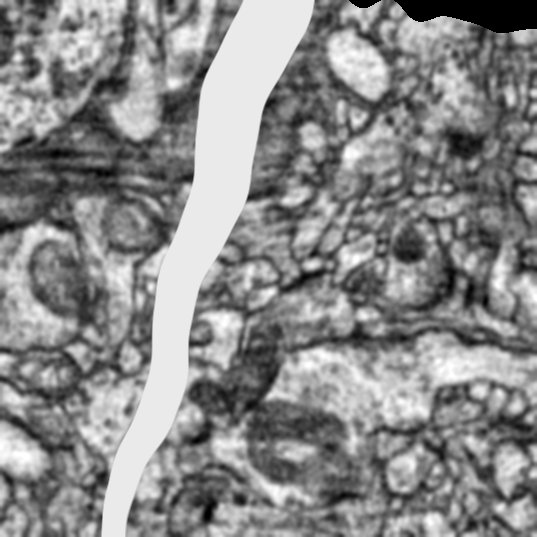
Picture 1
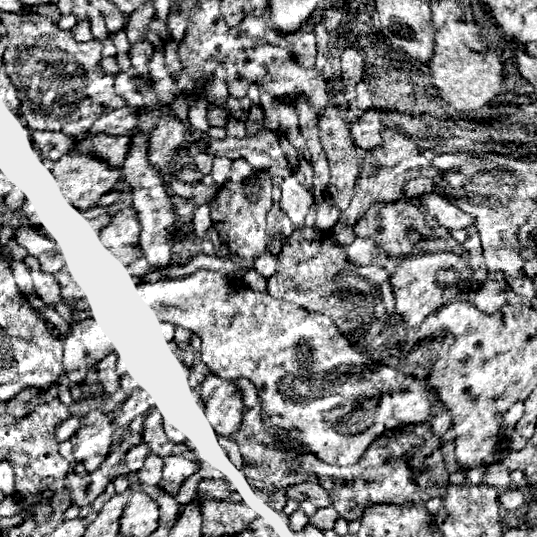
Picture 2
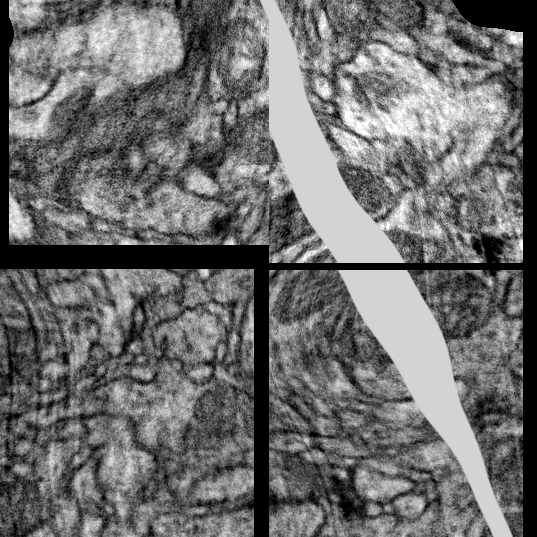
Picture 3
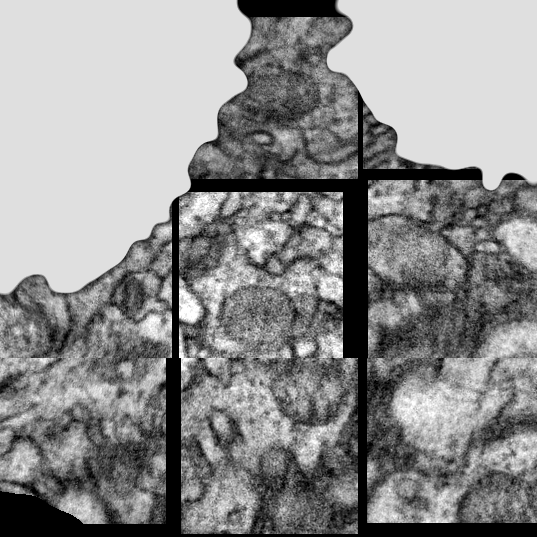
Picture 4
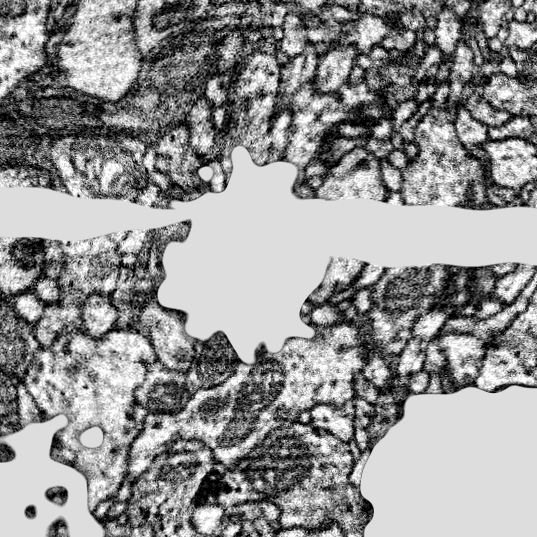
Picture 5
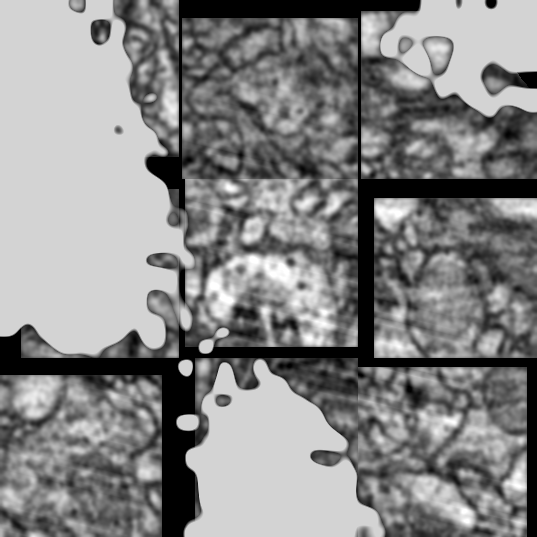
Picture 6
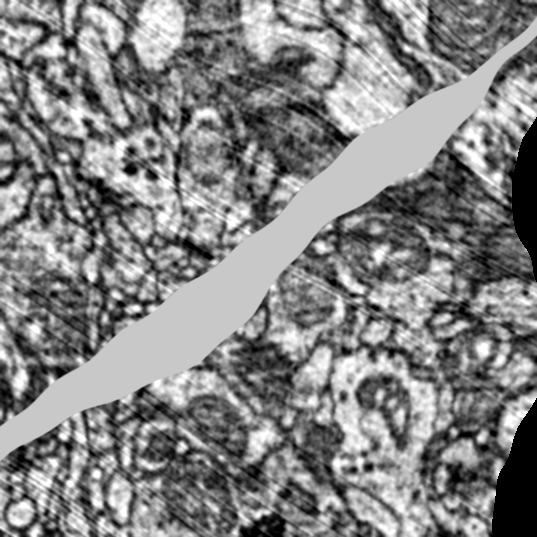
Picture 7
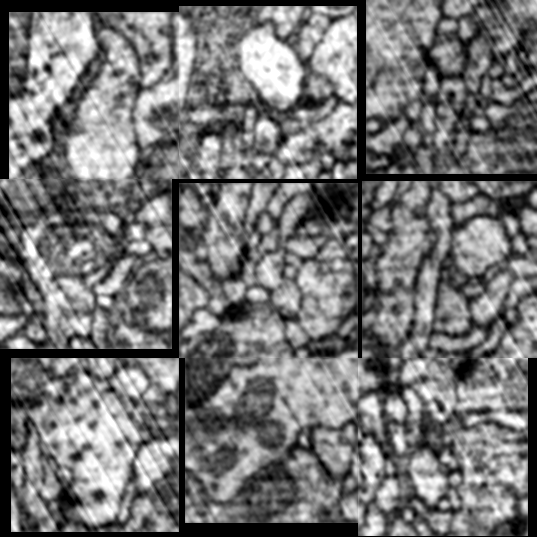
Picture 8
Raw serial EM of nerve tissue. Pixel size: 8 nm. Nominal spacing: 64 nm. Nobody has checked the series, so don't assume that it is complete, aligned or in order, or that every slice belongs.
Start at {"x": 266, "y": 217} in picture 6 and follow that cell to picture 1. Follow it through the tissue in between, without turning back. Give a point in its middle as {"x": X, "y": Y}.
{"x": 130, "y": 362}

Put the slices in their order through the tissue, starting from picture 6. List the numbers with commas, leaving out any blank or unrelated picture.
6, 4, 7, 3, 5, 8, 2, 1

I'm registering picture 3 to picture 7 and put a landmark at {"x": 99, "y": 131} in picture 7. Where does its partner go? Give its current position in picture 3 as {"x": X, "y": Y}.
{"x": 83, "y": 319}

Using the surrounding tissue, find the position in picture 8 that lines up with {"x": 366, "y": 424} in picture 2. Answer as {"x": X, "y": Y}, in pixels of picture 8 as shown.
{"x": 199, "y": 465}

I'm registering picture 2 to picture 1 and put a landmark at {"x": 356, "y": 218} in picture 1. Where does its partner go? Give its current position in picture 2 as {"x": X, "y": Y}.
{"x": 306, "y": 164}

